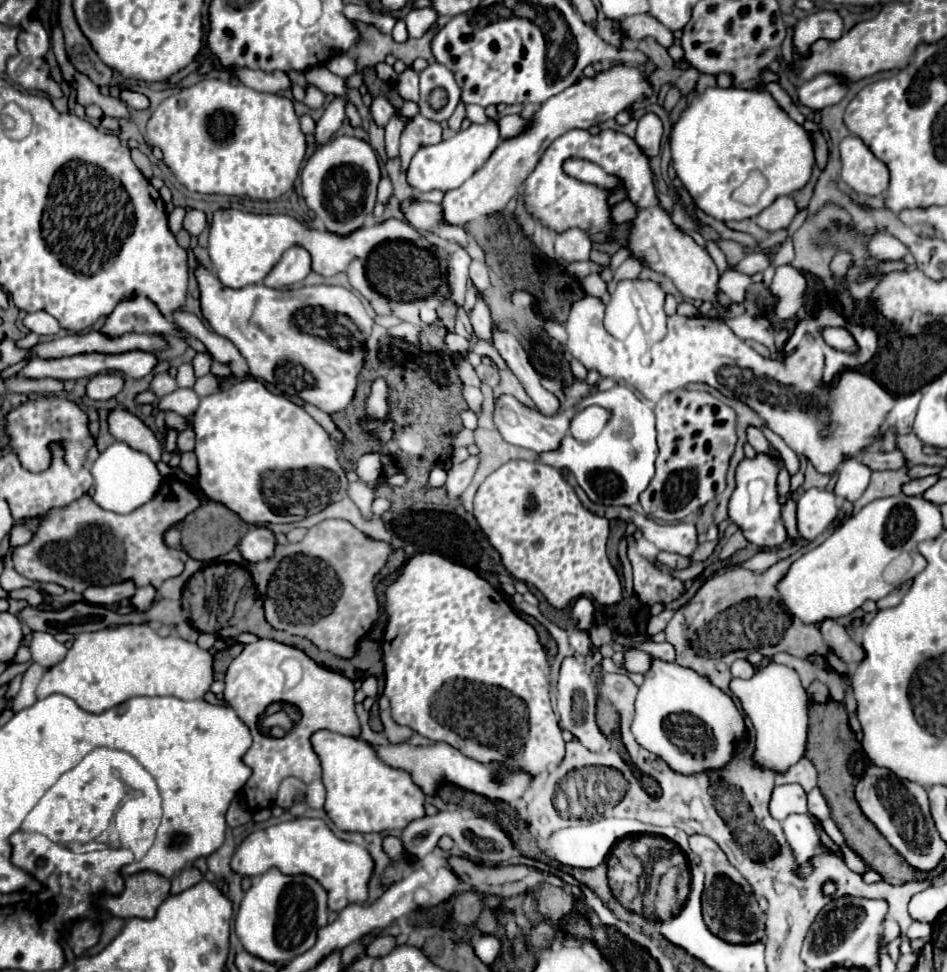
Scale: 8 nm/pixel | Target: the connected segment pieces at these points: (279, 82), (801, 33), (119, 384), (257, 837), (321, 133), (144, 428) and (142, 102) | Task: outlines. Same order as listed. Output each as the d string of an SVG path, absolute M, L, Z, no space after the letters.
M241 68L241 70L237 70L237 76L239 76L241 84L245 84L247 88L253 88L253 90L259 90L259 92L275 94L275 92L291 88L291 80L285 72L265 74L265 72L255 72L255 70Z
M819 10L795 24L793 44L797 46L799 54L807 56L809 46L819 38L837 40L843 34L843 18L835 10Z
M97 374L87 384L87 396L93 400L115 398L123 390L123 378L119 374Z
M297 818L281 824L287 826L267 826L251 832L235 850L231 868L241 876L251 878L267 872L267 868L273 866L287 874L307 874L323 884L329 894L329 908L333 912L341 912L347 904L367 902L375 862L363 846L339 840L319 818Z
M335 98L323 112L321 120L315 124L315 130L313 130L315 146L327 144L331 140L331 136L341 128L343 120L345 120L345 104L341 98Z
M117 406L117 408L109 410L107 424L109 424L109 432L113 438L125 442L133 450L145 452L153 462L161 460L161 444L155 438L153 430L141 418L137 418L129 410Z
M121 90L119 98L133 110L149 108L149 98L145 94L139 94L139 92L133 92L133 90Z

